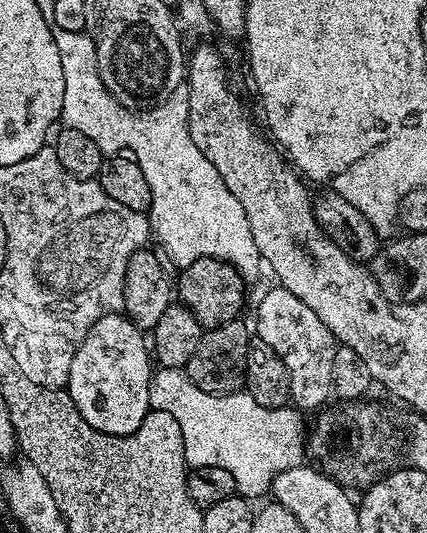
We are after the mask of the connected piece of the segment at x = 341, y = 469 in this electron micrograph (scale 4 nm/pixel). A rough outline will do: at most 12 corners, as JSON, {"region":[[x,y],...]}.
{"region":[[370,399],[318,413],[309,452],[348,490],[401,464],[401,440]]}

